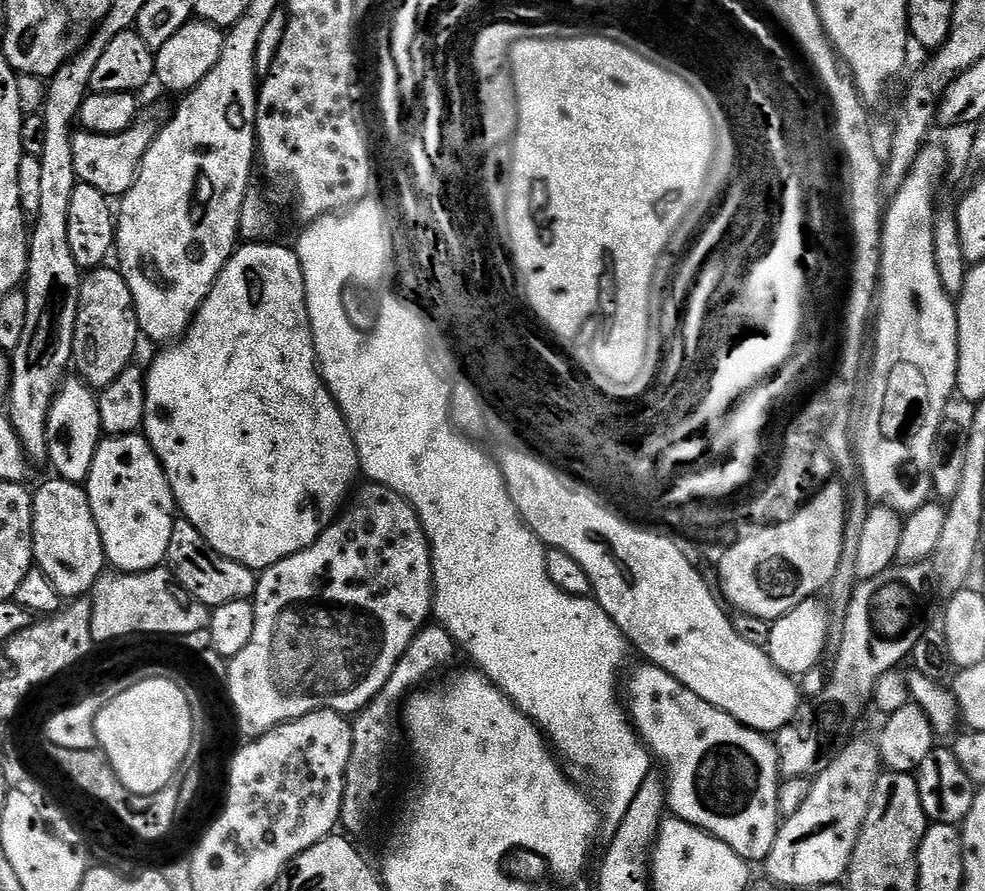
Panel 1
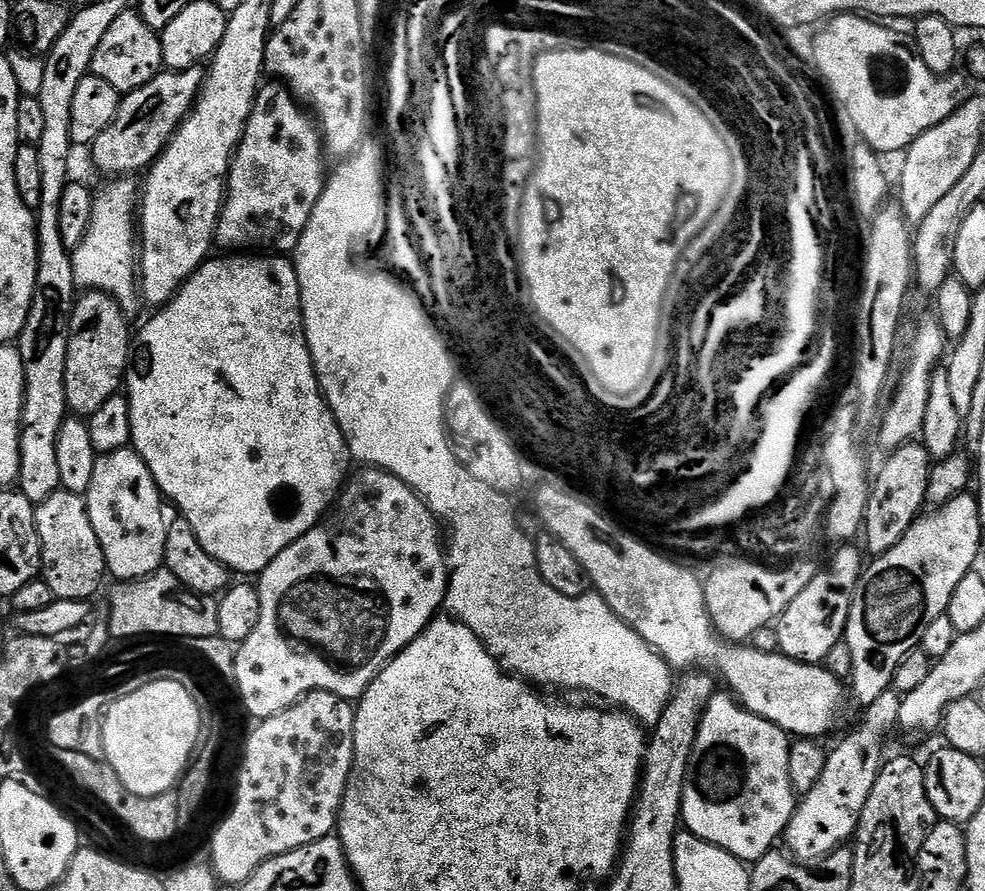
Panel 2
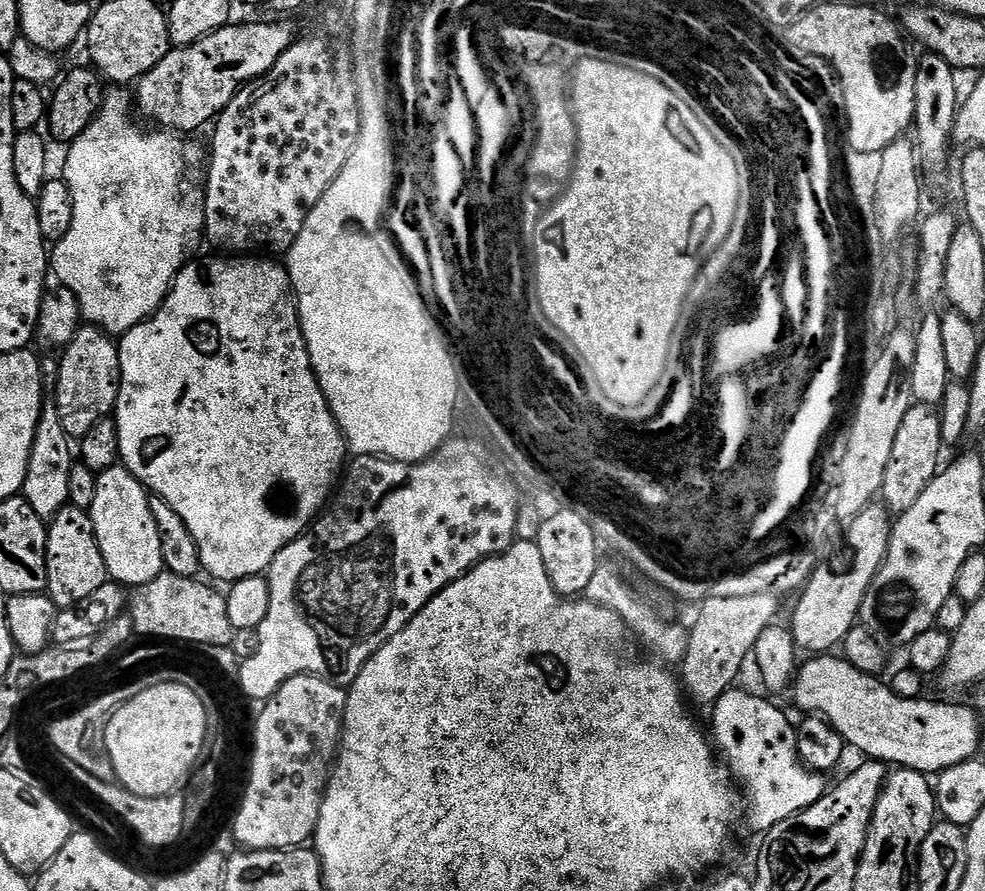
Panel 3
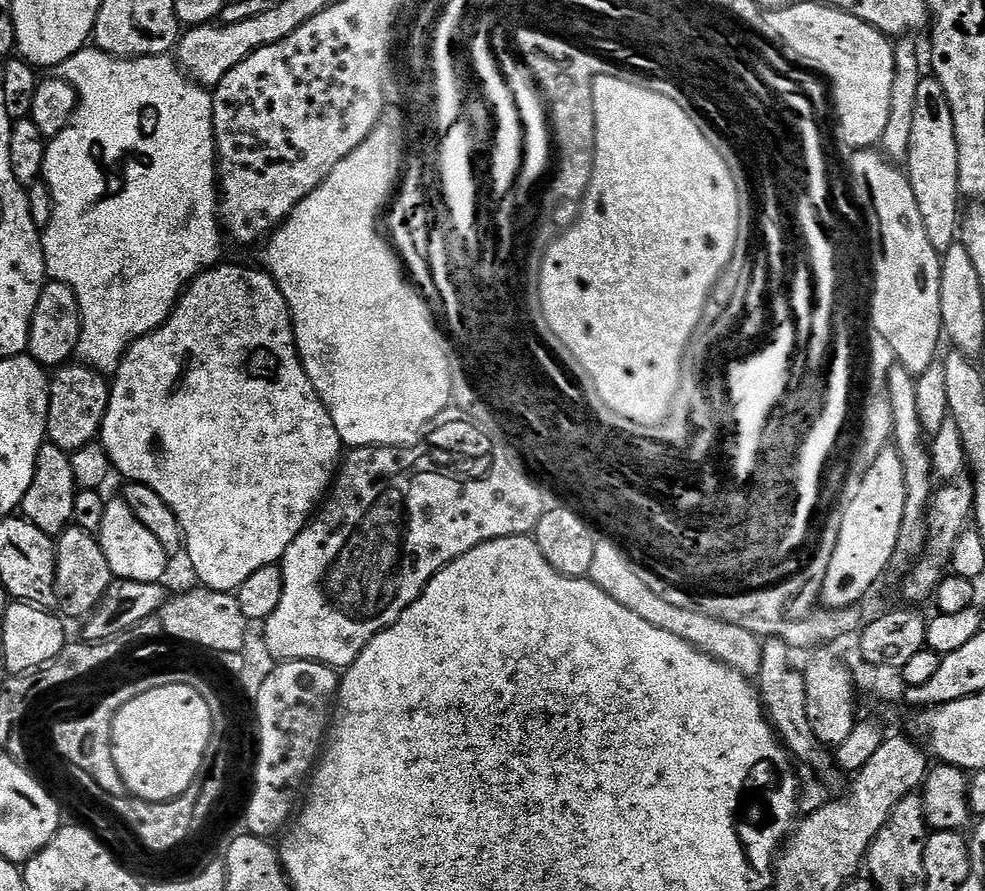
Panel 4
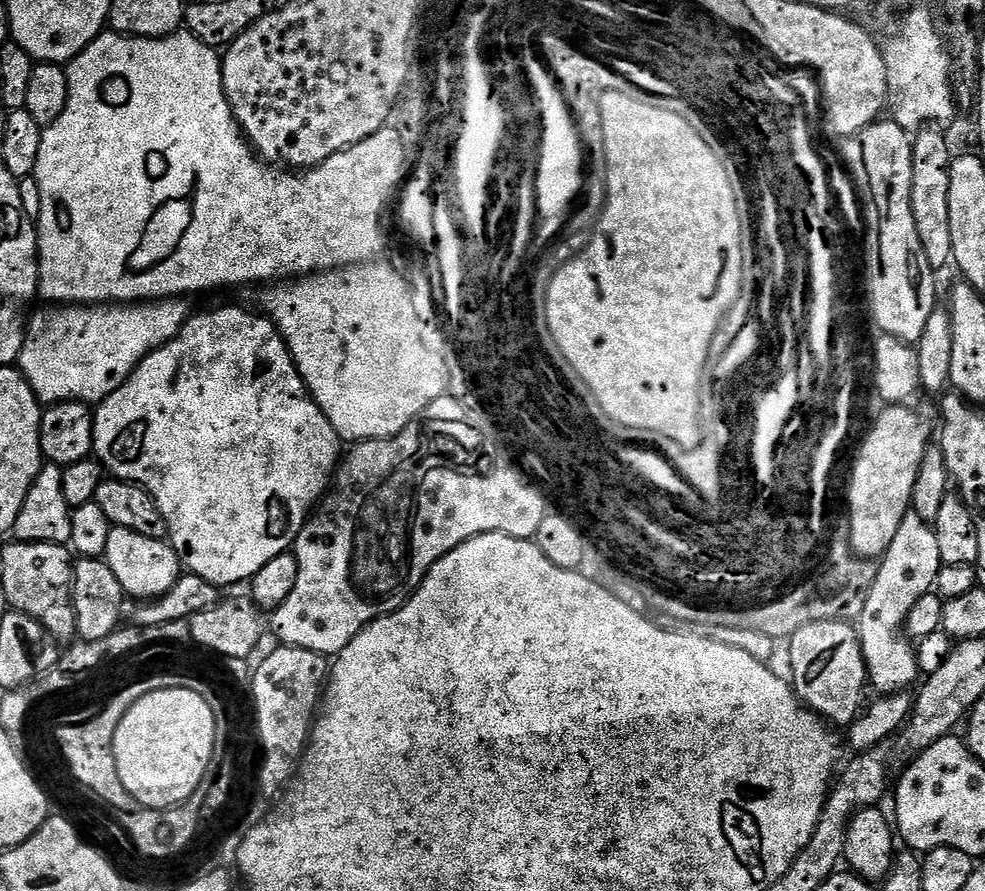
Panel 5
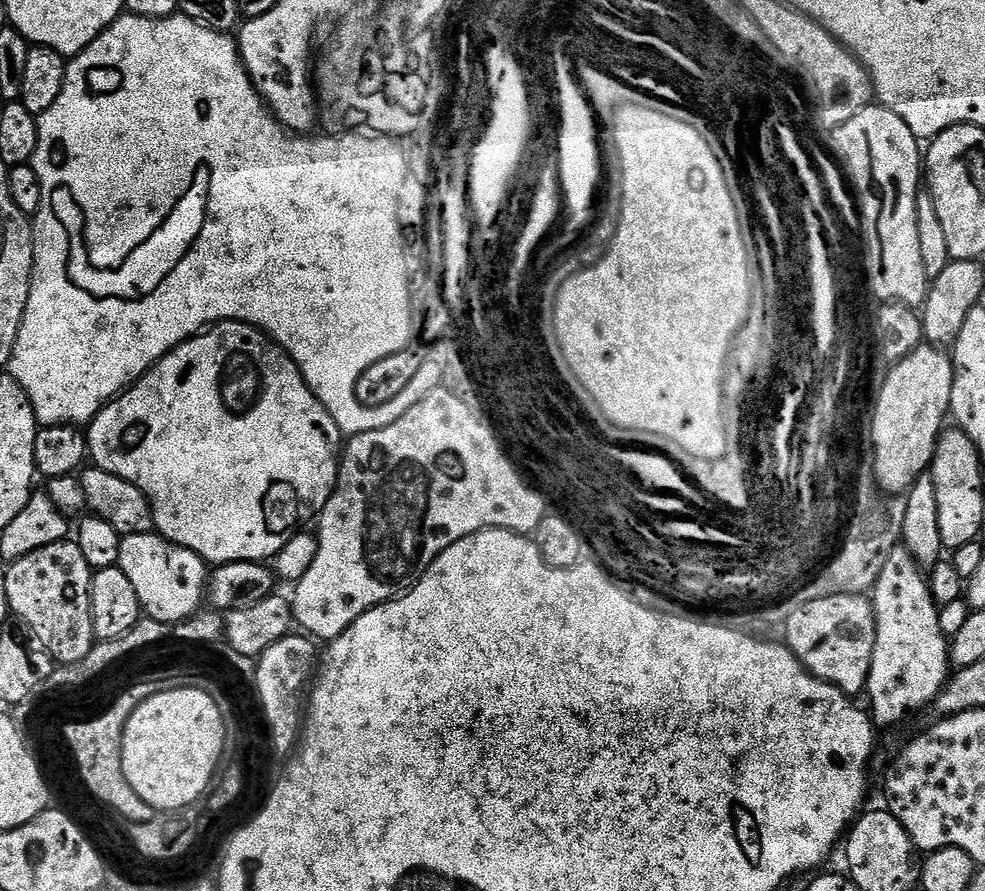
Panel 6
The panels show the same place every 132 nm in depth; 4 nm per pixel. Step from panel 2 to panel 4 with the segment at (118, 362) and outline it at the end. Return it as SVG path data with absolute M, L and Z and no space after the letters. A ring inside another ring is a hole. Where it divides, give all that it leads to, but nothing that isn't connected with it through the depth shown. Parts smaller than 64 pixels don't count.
M68 362L51 377L48 386L47 443L69 454L82 450L82 446L97 443L104 426L110 402L110 380L103 372L95 372L87 364Z

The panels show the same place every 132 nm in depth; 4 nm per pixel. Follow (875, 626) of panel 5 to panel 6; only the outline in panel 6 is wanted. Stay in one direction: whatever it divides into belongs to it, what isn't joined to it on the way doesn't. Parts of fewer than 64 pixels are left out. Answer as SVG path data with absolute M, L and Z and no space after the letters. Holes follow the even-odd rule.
M901 546L890 554L889 561L882 568L878 582L870 593L872 609L876 615L876 637L874 638L874 654L870 662L870 674L866 697L872 703L870 715L877 725L892 728L907 718L908 712L916 712L919 708L927 709L932 699L940 693L950 679L950 640L944 635L940 625L940 608L932 596L925 569L916 563L908 549Z

